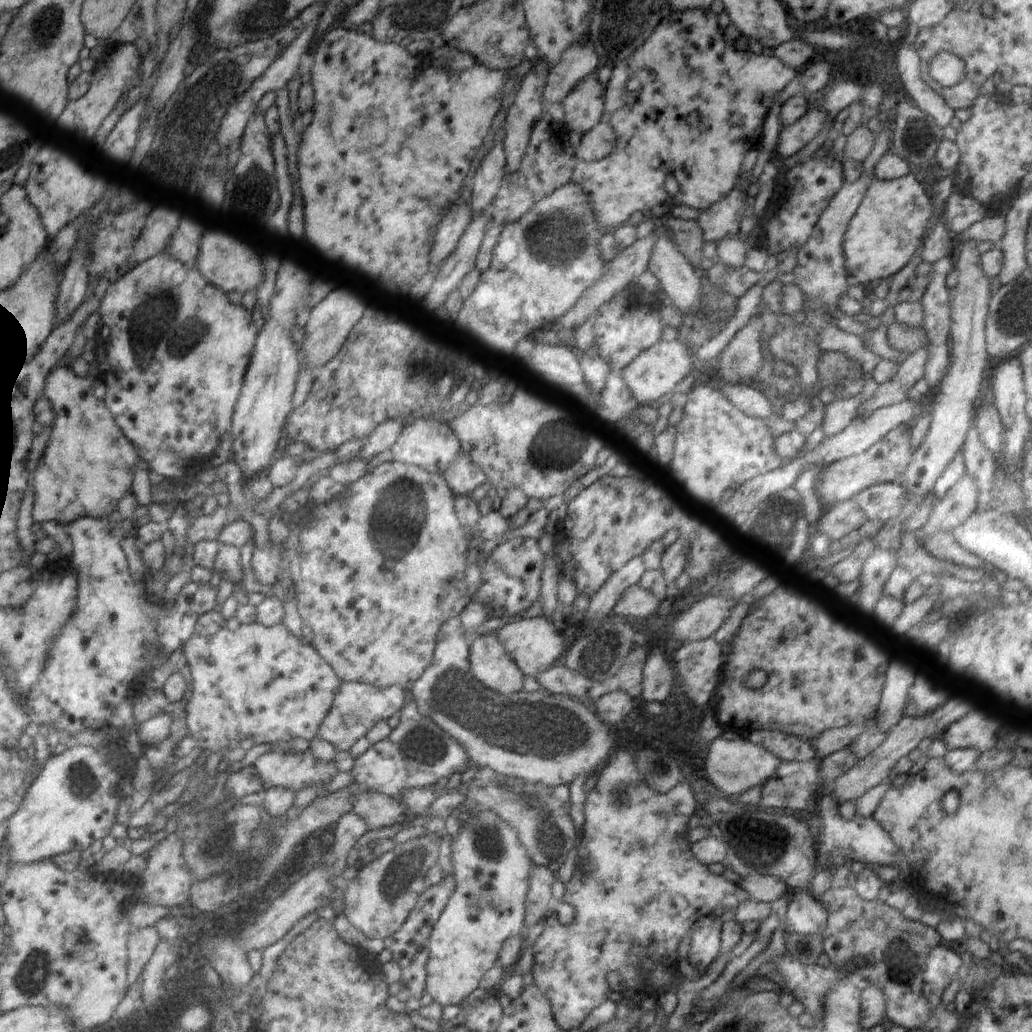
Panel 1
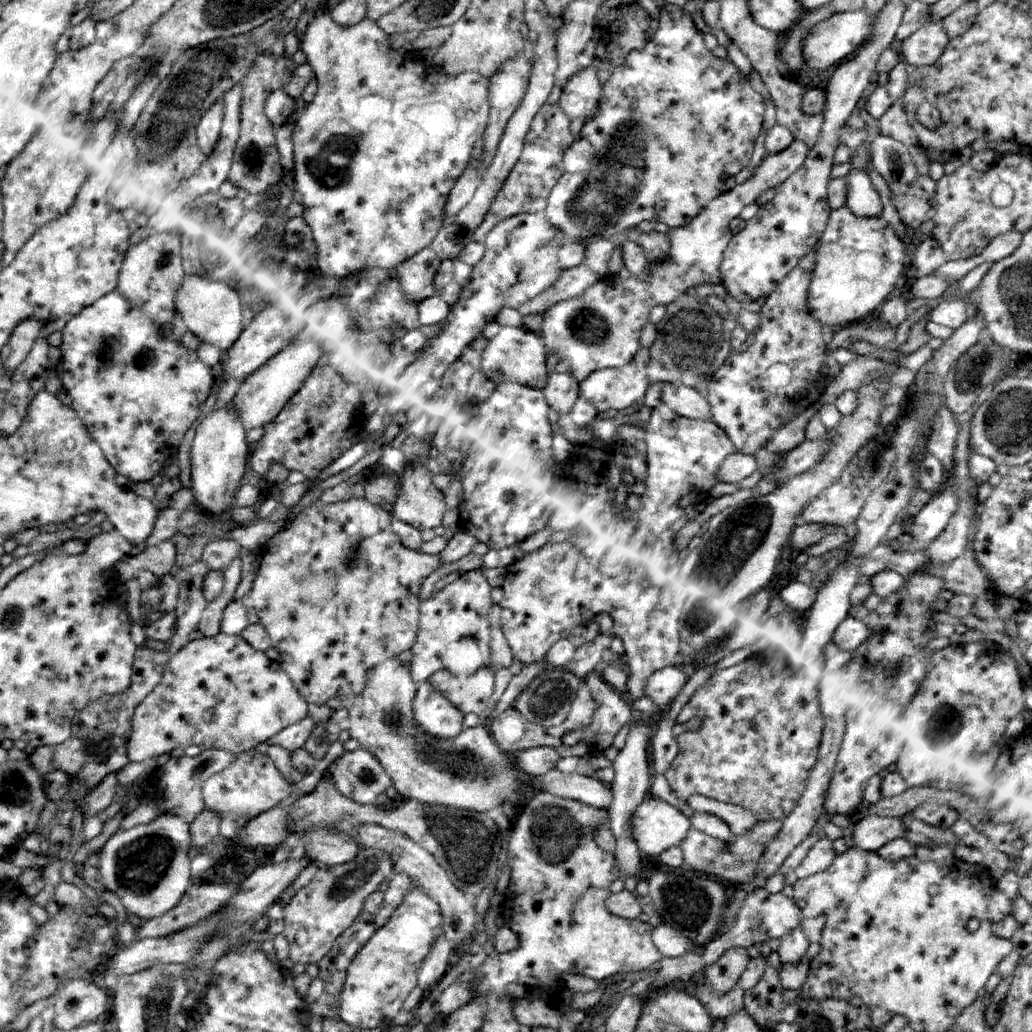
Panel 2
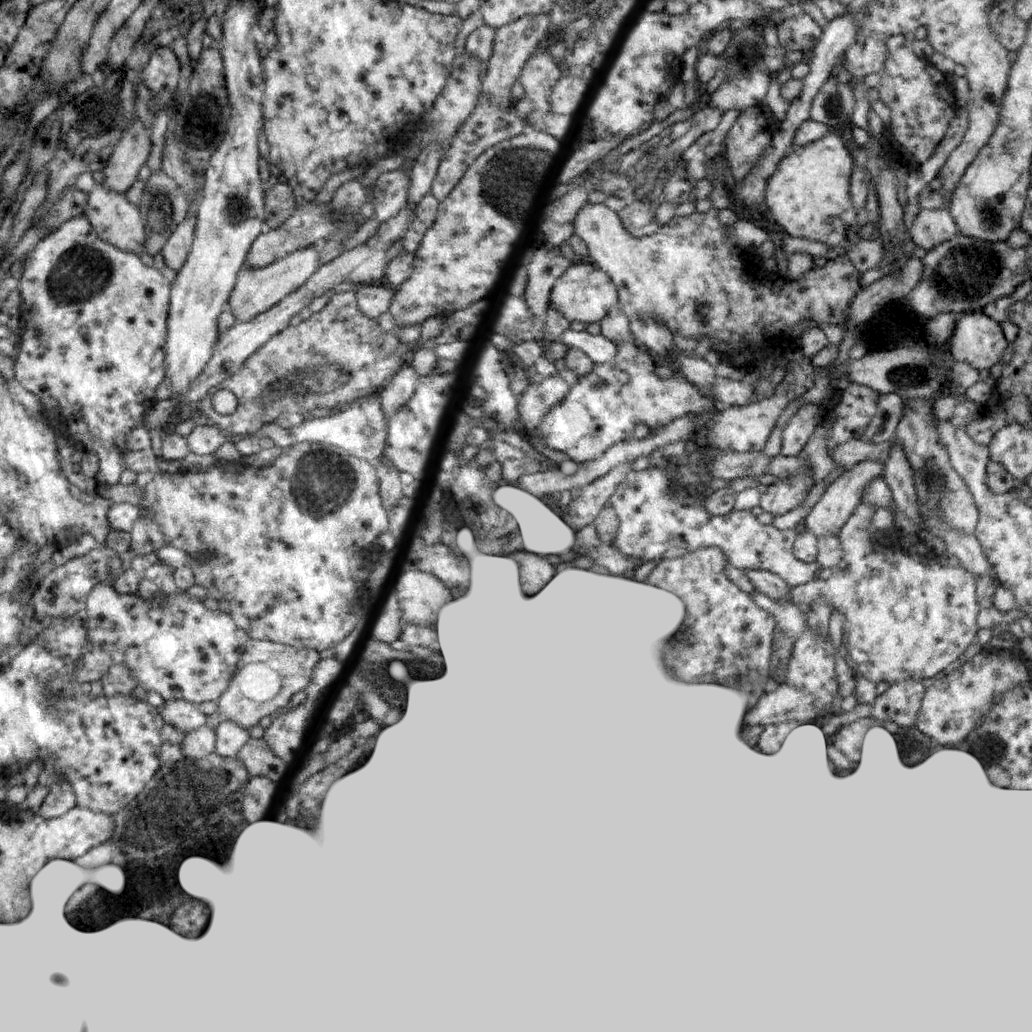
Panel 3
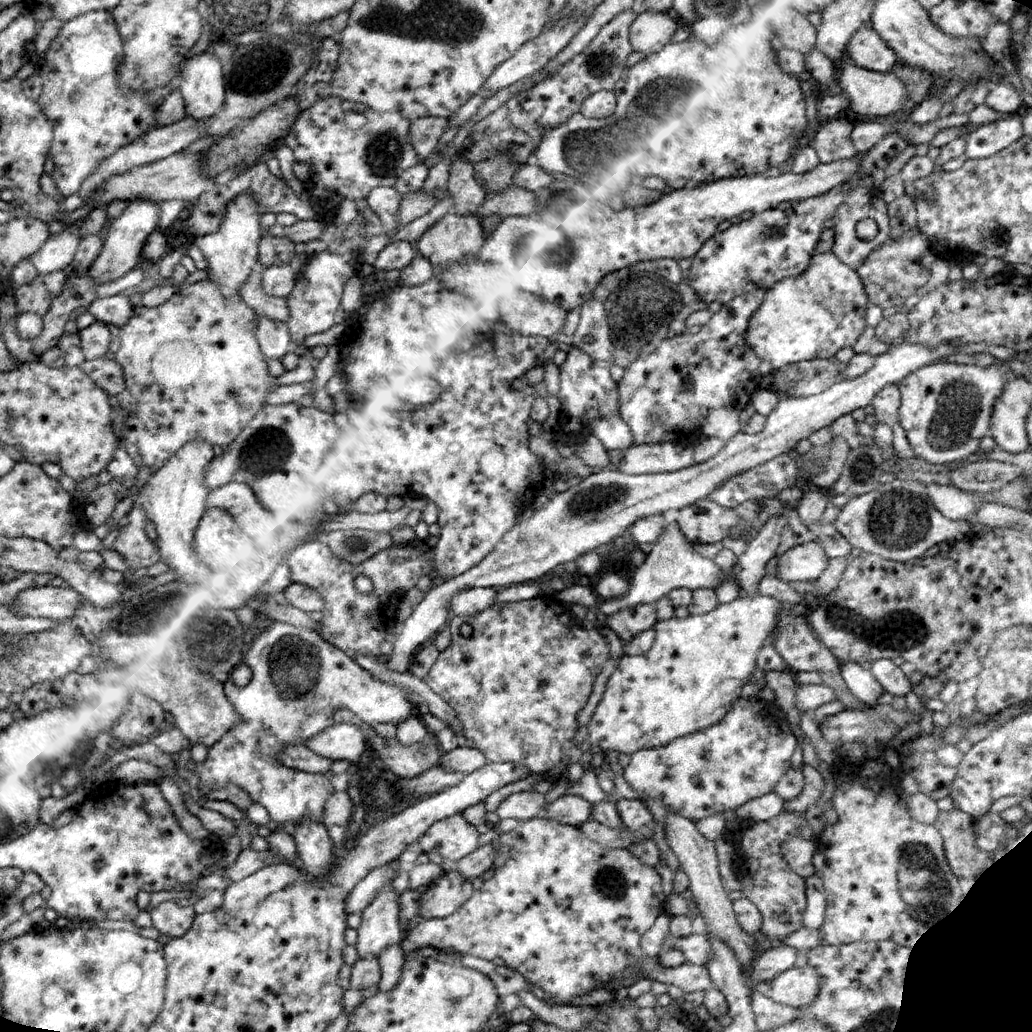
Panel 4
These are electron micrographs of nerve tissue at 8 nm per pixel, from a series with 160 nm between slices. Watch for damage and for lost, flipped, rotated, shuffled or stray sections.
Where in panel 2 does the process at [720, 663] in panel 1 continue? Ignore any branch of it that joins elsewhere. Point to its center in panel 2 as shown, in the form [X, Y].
[546, 595]

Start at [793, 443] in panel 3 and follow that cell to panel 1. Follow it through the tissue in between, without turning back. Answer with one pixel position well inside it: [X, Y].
[845, 518]

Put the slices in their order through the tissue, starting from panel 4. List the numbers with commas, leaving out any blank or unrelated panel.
4, 2, 1, 3

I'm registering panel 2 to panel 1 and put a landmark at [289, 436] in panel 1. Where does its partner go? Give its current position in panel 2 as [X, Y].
[251, 462]

